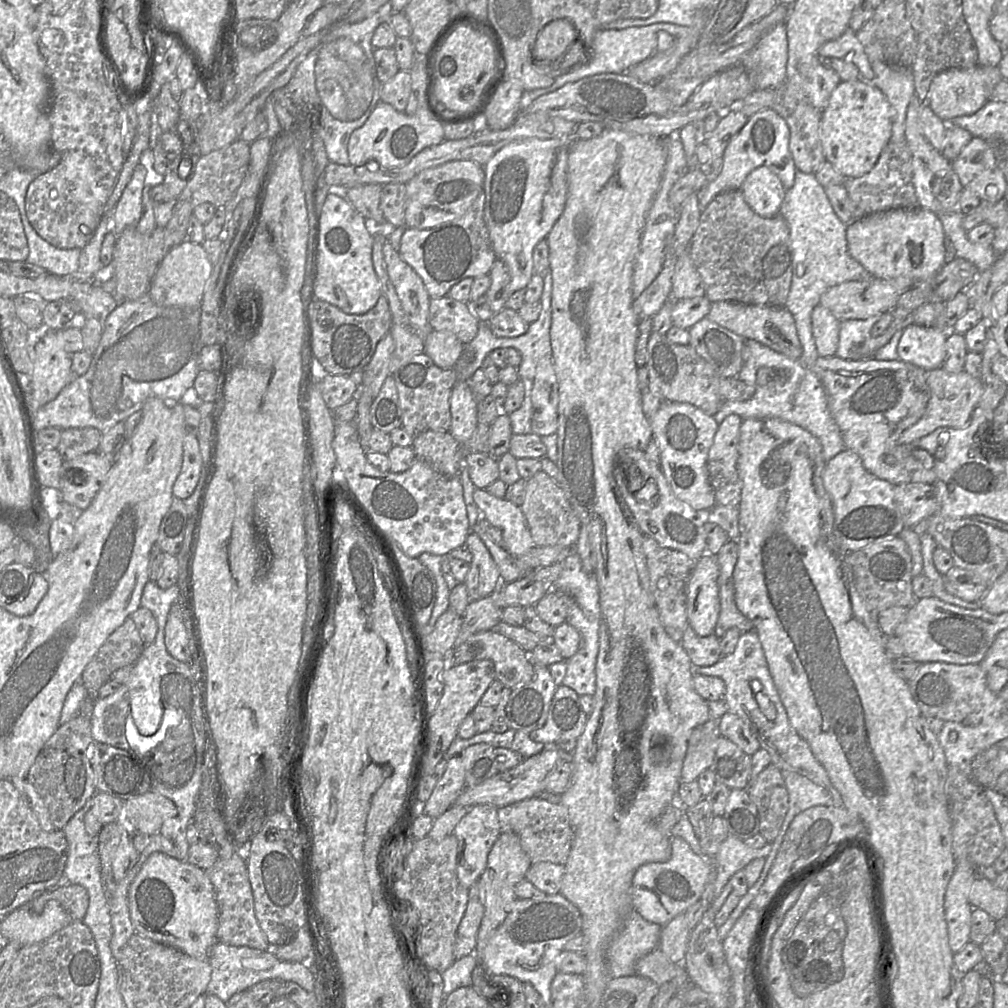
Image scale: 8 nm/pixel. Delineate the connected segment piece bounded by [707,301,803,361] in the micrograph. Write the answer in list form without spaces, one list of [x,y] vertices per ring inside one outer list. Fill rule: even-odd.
[[[718,301],[712,303],[707,317],[743,339],[755,340],[792,360],[798,361],[802,356],[803,349],[797,336],[794,318],[785,306],[761,306]]]

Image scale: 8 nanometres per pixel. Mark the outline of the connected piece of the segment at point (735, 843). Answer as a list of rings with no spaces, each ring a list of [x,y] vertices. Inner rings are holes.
[[[729,835],[721,844],[718,853],[710,858],[717,869],[717,878],[714,884],[714,897],[717,898],[731,877],[739,870],[744,869],[756,858],[767,858],[772,843],[766,843],[763,848],[754,849],[747,846],[744,841]]]

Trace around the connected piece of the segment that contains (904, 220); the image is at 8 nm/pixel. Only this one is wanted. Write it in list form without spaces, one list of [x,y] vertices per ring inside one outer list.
[[[897,208],[867,215],[847,225],[849,255],[872,276],[911,279],[914,284],[934,276],[946,263],[944,231],[939,217],[922,208]]]

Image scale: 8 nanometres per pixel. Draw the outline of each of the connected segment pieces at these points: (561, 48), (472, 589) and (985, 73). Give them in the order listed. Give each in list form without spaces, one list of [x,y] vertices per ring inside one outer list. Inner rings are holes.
[[[567,19],[548,23],[538,34],[532,50],[535,62],[560,69],[559,63],[570,47],[578,40],[578,31]]]
[[[473,531],[466,538],[465,545],[472,553],[470,569],[464,584],[470,601],[491,595],[501,584],[499,569],[481,538]]]
[[[977,65],[969,69],[948,69],[937,74],[932,80],[927,96],[930,109],[944,122],[958,117],[971,115],[990,100],[995,86],[1004,80],[999,67]]]

